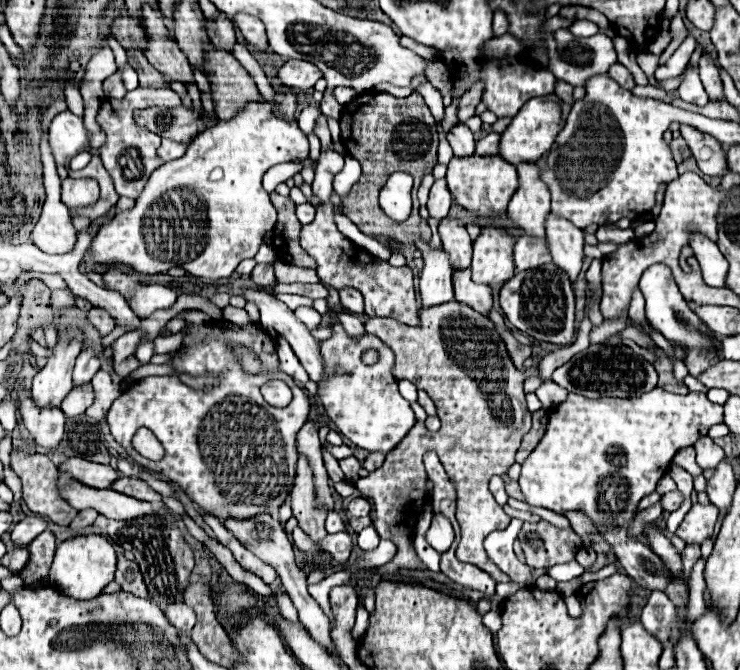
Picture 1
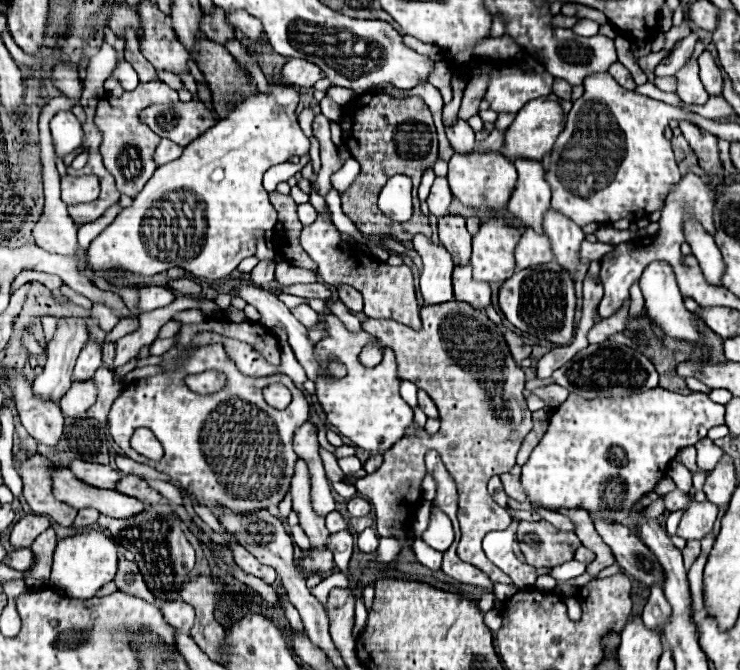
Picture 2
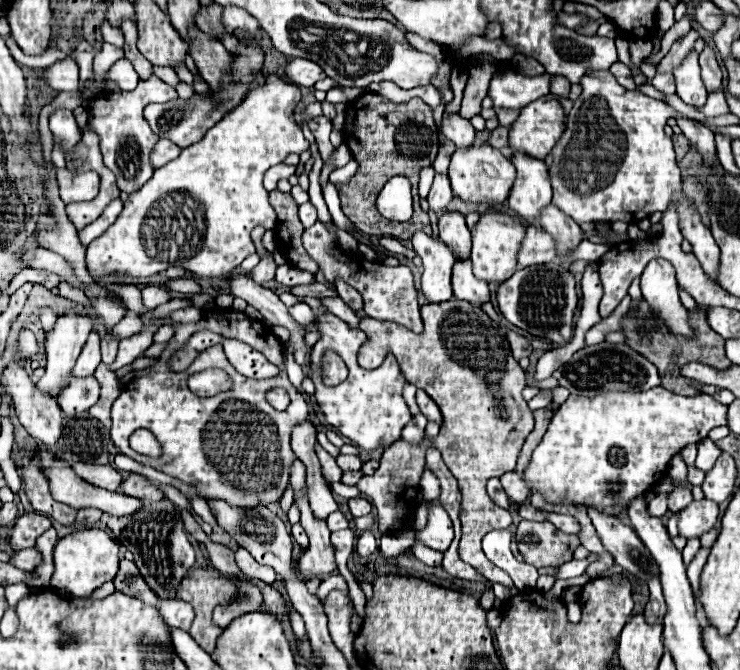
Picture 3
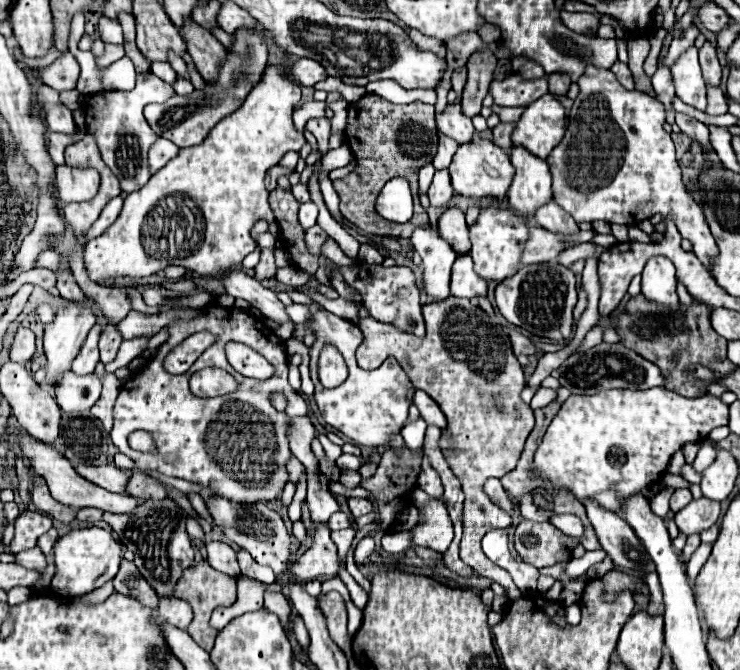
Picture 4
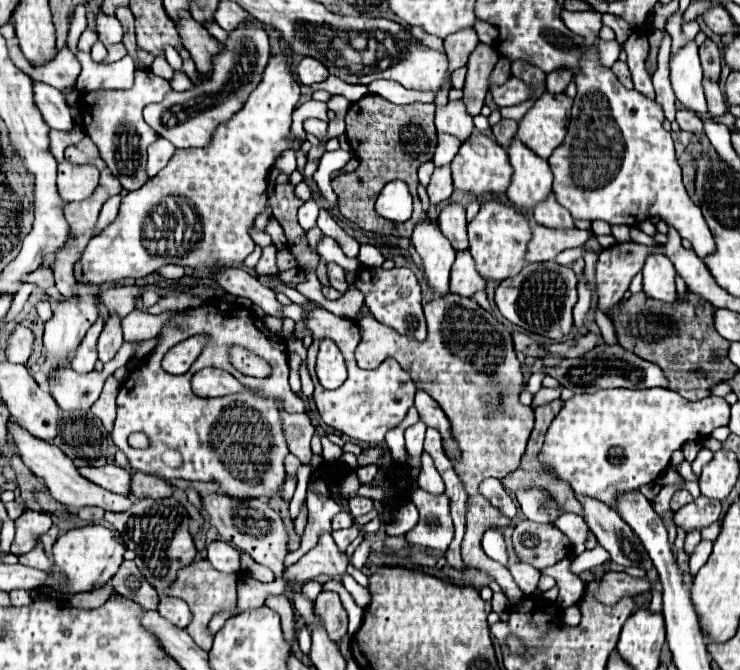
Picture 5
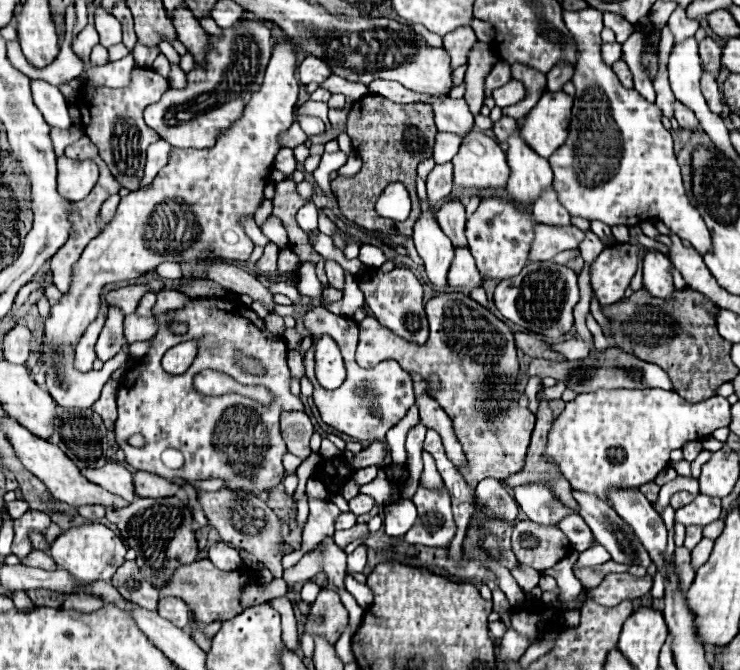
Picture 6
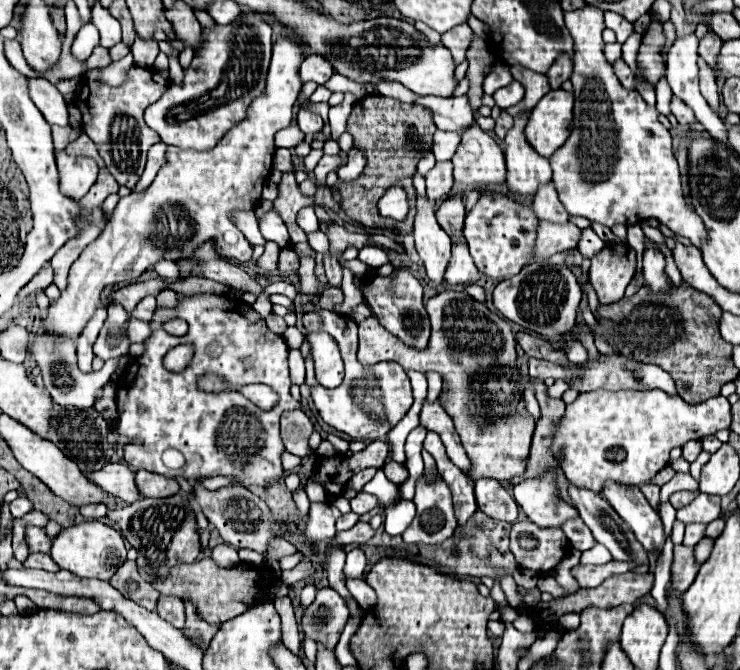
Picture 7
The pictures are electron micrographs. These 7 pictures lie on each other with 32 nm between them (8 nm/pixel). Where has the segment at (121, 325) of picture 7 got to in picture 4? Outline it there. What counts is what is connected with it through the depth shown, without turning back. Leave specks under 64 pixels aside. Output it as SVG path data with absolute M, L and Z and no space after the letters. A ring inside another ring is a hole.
M106 324L104 326L104 332L100 334L100 342L98 342L98 348L100 348L100 362L108 364L116 358L116 352L122 344L122 336L116 328L116 324Z

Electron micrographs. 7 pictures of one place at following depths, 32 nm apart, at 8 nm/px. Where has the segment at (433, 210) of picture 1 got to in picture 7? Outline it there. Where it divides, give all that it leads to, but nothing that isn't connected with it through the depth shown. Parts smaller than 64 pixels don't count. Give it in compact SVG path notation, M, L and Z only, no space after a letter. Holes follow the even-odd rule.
M450 160L436 162L436 166L426 172L424 180L426 180L428 198L438 200L438 198L450 194L450 188L454 184L454 178L452 178L452 162Z

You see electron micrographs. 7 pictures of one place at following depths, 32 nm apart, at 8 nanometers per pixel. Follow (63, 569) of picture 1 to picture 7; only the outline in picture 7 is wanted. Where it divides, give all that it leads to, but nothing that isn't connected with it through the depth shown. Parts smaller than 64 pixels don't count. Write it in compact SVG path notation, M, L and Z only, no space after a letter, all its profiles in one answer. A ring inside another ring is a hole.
M92 520L92 522L80 522L70 528L64 528L54 538L50 556L54 558L54 562L60 568L70 570L72 574L76 574L80 578L110 580L112 574L116 574L116 570L126 562L126 552L128 550L124 546L124 538L118 530L114 530L112 526L106 526L98 520Z

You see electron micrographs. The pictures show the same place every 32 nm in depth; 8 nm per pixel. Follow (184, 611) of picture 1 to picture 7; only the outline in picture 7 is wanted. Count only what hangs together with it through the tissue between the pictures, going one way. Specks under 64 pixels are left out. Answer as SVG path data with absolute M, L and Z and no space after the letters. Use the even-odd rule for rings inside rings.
M160 596L156 604L156 612L160 618L168 620L174 628L182 628L186 614L184 614L184 602L176 596Z

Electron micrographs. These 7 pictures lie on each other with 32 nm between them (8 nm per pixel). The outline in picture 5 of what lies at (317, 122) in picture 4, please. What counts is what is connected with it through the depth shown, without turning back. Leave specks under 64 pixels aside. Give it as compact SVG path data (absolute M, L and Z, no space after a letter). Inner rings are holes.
M306 118L306 120L304 120L304 130L306 130L308 134L314 134L314 136L322 138L320 146L326 144L326 130L328 130L328 122L322 122L322 120L318 120L318 118Z

